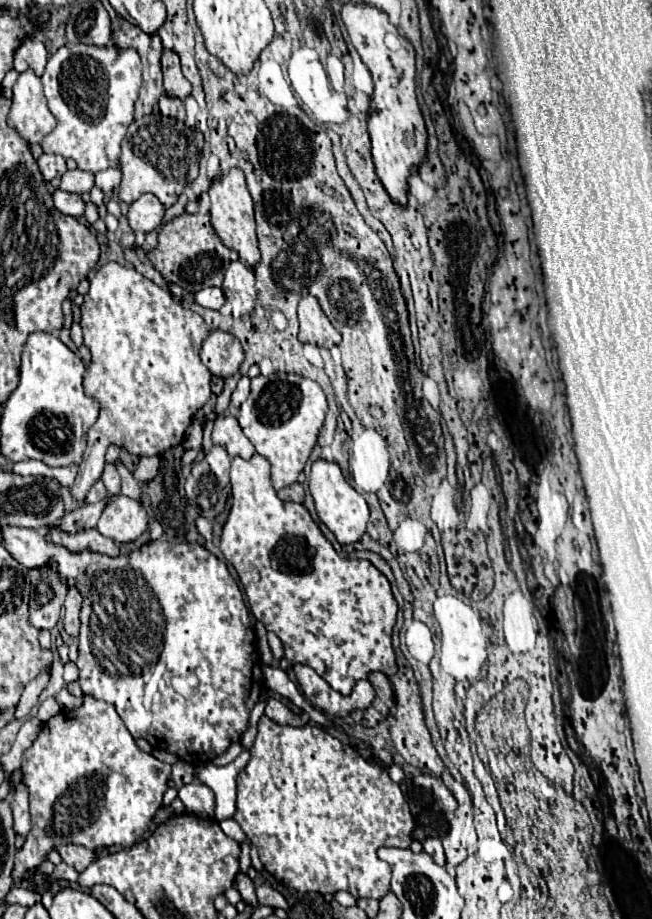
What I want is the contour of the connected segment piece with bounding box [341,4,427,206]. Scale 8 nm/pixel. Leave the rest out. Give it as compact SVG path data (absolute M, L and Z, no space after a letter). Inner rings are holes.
M345 4L341 8L341 20L349 32L351 44L357 48L363 64L369 68L375 84L375 92L371 98L369 108L369 136L373 144L373 162L379 180L383 182L391 200L399 206L407 206L407 192L409 192L409 178L415 168L419 168L427 160L427 128L421 116L417 96L415 96L415 50L413 44L403 38L397 28L387 20L387 14L365 4ZM389 36L397 38L395 44L389 42Z

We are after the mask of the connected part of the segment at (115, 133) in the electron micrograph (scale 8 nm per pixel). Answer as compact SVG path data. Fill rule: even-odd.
M63 46L47 62L45 74L41 76L45 86L45 96L51 114L57 118L57 126L47 138L43 138L41 148L45 154L59 154L63 158L73 158L81 170L99 172L109 166L117 166L117 156L121 150L121 140L129 124L133 122L133 104L141 88L141 60L135 50L119 50L115 46Z

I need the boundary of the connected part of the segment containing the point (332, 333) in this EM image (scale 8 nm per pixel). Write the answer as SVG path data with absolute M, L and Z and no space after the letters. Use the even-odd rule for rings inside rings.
M307 294L299 300L299 340L311 342L323 348L331 348L341 342L341 334L333 328L329 318L323 314L315 296Z

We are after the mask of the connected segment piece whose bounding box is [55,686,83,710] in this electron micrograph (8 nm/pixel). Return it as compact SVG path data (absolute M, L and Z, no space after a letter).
M67 686L57 694L55 700L57 700L57 704L59 704L63 710L73 710L83 703L83 698L73 696L73 694L67 690Z

